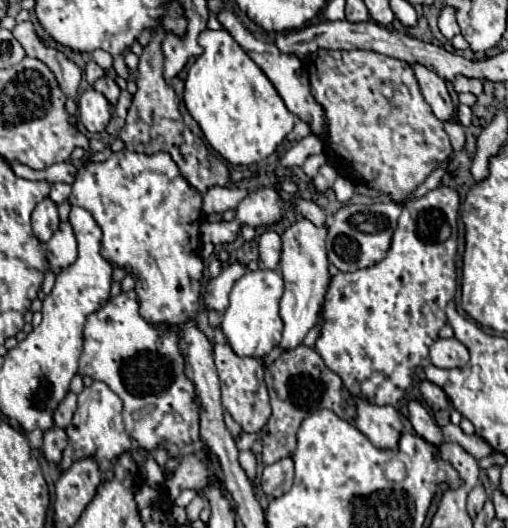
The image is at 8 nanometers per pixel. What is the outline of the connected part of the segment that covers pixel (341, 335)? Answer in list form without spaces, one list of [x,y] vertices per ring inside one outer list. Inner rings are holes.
[[[437,186],[425,196],[403,206],[393,242],[385,260],[373,268],[357,272],[339,272],[331,278],[323,310],[321,334],[315,342],[315,352],[323,358],[325,366],[339,374],[345,388],[355,396],[369,400],[377,406],[395,406],[409,384],[413,382],[417,366],[429,358],[429,346],[439,338],[439,330],[447,324],[445,306],[453,300],[457,290],[455,254],[457,254],[457,210],[459,194],[451,186]]]

